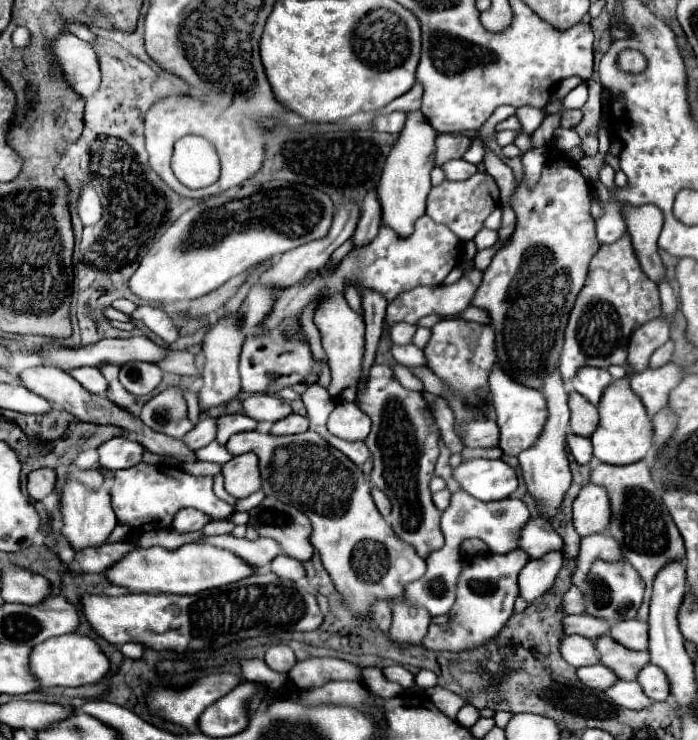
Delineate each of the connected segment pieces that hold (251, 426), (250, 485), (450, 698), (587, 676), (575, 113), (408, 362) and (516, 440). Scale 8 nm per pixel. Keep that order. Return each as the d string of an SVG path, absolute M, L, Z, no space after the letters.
M223 414L217 418L217 442L225 444L231 434L235 432L245 432L245 430L255 430L257 420L245 416L245 414Z
M251 452L231 458L223 466L223 476L225 476L225 490L235 498L247 498L249 494L261 488L257 456Z
M441 686L427 690L427 696L429 696L429 698L433 700L433 704L435 704L447 718L451 718L451 720L455 720L459 708L467 704L463 698L459 698L457 694L453 694L453 692L449 692L449 690L441 688Z
M595 664L595 666L583 666L577 668L577 678L593 688L593 690L605 690L607 686L615 684L619 678L615 678L615 674L611 670L607 670L603 664Z
M565 110L563 116L561 116L561 126L563 128L573 128L581 122L581 110Z
M391 346L391 352L393 352L393 358L407 366L409 370L413 368L423 368L427 366L427 358L425 358L425 352L417 346Z
M495 364L493 370L489 372L489 390L491 390L491 404L497 412L497 424L501 430L499 446L503 454L517 456L527 446L531 446L531 442L535 442L535 438L539 436L539 430L543 430L543 422L547 420L545 398L539 390L515 382L505 370L499 368L499 364Z

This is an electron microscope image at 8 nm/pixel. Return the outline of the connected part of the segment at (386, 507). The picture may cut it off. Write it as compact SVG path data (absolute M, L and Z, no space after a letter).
M373 488L373 490L371 490L371 494L373 494L373 500L375 500L375 504L377 504L379 512L387 518L387 516L391 514L391 502L389 502L389 498L387 498L379 488Z

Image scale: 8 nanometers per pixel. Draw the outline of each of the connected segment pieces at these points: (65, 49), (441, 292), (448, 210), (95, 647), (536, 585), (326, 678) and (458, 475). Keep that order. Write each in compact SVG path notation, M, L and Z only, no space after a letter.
M73 34L55 38L53 52L63 68L65 78L71 82L77 94L95 94L101 80L101 64L93 44L79 40Z
M471 270L469 274L465 274L459 282L451 284L451 286L433 286L433 288L427 288L427 286L419 286L417 290L409 290L409 292L403 292L399 294L399 298L395 298L389 306L387 306L387 328L391 328L393 324L399 324L399 322L407 322L407 324L413 324L417 326L417 322L423 318L423 316L429 316L429 314L441 314L441 316L457 316L459 312L463 312L471 300L473 300L473 294L475 290L479 288L479 282L481 282L481 272L479 270Z
M477 172L463 182L443 180L439 186L431 188L427 196L427 216L431 216L439 224L445 224L463 242L471 240L483 228L485 218L495 208L499 208L499 188L495 186L495 180L487 172Z
M63 634L49 638L47 642L41 642L33 648L31 654L31 672L41 682L41 688L49 686L85 686L103 680L111 670L109 658L103 654L99 644L81 634Z
M551 550L543 558L531 558L519 574L519 596L523 596L527 604L539 598L547 588L553 586L553 580L561 564L563 564L563 558L559 550Z
M307 658L307 662L297 662L291 672L289 680L291 686L297 690L305 688L319 688L327 682L335 680L349 680L361 682L361 666L347 662L347 660L333 660L333 658Z
M475 458L455 468L453 476L465 492L483 502L509 498L517 488L515 470L503 460Z

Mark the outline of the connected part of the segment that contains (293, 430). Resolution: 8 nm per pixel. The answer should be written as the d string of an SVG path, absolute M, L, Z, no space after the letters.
M291 414L283 420L277 420L273 426L271 426L271 434L273 436L291 436L291 434L301 434L301 432L307 432L309 430L309 422L305 416L299 416L299 414Z

